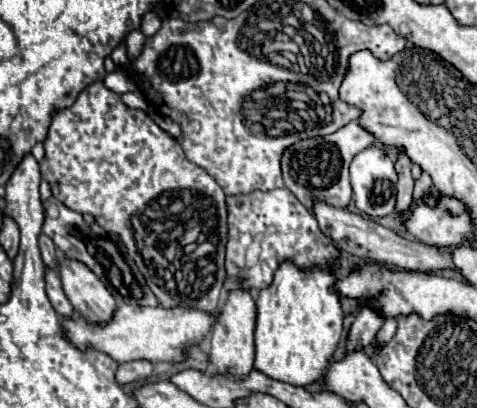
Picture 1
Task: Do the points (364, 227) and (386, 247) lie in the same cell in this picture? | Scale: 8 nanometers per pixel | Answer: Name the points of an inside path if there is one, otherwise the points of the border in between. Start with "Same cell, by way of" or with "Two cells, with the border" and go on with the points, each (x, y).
Same cell, by way of (373, 240)

